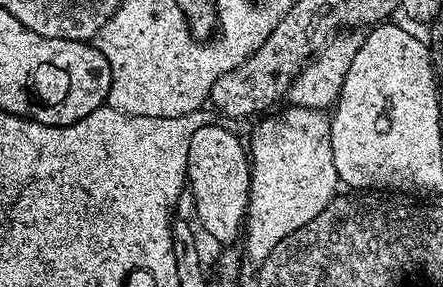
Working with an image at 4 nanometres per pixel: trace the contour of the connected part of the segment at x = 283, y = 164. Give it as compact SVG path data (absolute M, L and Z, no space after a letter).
M289 104L287 108L281 113L272 111L261 116L255 122L257 125L252 133L252 145L250 141L250 153L254 158L254 204L250 209L250 237L268 237L269 250L286 239L290 231L298 231L298 227L313 221L338 193L334 151L330 147L332 123L329 114L319 109L308 109L304 105Z

